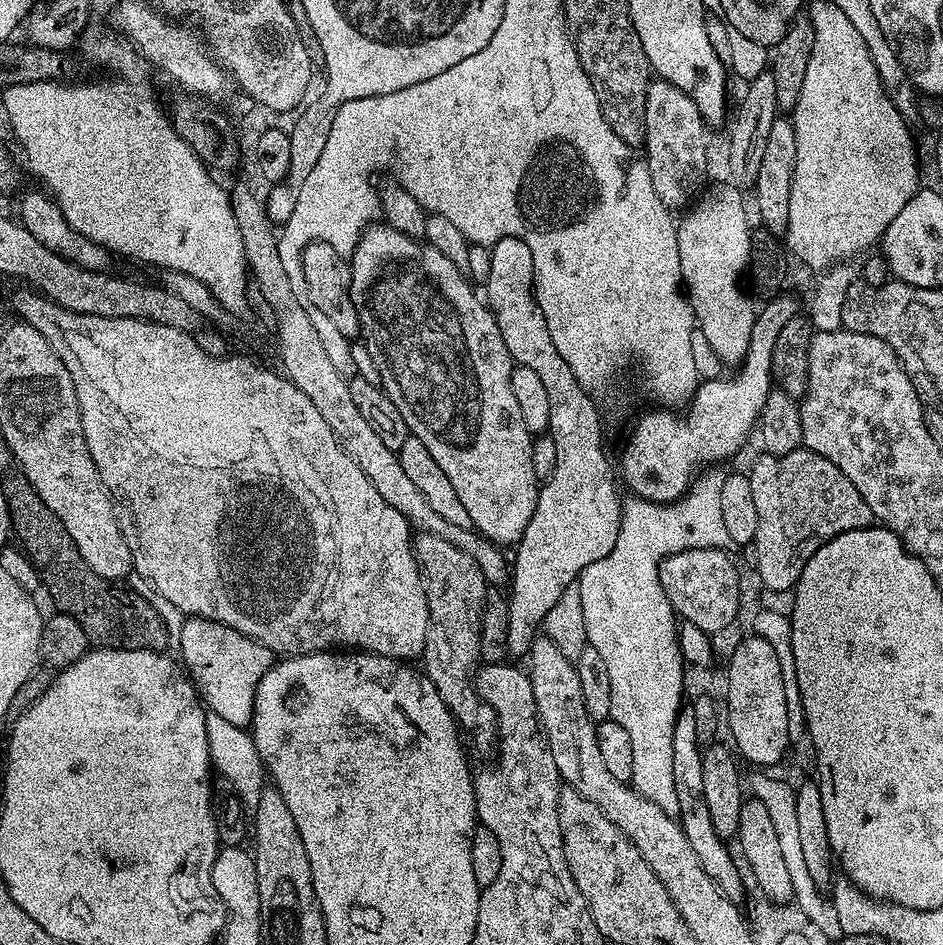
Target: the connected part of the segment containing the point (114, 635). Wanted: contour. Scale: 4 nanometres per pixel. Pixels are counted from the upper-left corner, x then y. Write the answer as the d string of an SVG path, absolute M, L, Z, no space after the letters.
M23 474L8 476L2 484L6 494L6 506L12 519L12 532L20 541L19 547L25 556L32 561L36 573L40 576L43 591L48 591L50 599L56 603L57 613L74 618L82 626L93 645L118 650L154 650L164 652L170 643L168 626L158 618L158 610L146 602L137 592L120 582L113 582L94 574L90 566L78 554L74 538L66 534L66 526L38 498L34 486Z

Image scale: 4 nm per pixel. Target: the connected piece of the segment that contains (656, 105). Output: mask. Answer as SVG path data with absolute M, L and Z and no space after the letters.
M656 78L649 81L646 92L644 161L658 200L670 210L677 210L682 205L685 207L699 191L698 186L708 164L704 127L706 122L688 95L665 80Z

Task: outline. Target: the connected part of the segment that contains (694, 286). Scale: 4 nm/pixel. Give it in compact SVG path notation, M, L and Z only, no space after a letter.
M716 184L706 192L704 190L685 211L686 216L679 219L676 237L681 283L697 320L698 331L705 335L706 342L713 347L719 360L725 366L734 368L743 363L749 349L756 306L742 288L742 274L745 275L748 269L749 254L752 252L752 227L746 220L743 193L740 194L737 185L730 184Z

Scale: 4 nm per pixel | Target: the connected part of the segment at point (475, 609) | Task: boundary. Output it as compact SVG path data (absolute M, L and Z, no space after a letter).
M421 532L415 537L414 551L416 562L420 565L420 580L424 584L426 606L428 607L428 629L426 630L426 646L422 657L422 671L434 682L442 702L452 711L459 731L466 737L467 743L480 752L488 752L497 747L498 729L496 715L492 707L476 693L474 673L481 663L480 658L480 623L484 613L484 594L486 581L482 570L478 570L478 562L470 554L458 550L446 538L438 538L429 532Z

